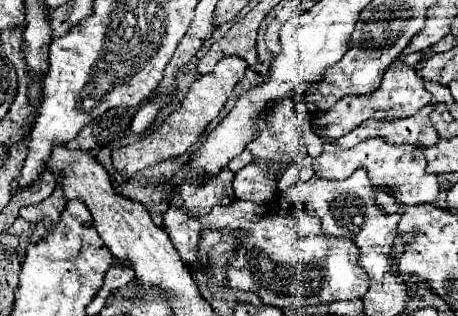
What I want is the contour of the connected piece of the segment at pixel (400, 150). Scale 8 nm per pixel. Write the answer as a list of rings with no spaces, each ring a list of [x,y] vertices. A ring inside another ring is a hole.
[[[379,138],[365,140],[353,148],[341,148],[341,146],[327,142],[323,146],[323,154],[319,158],[315,158],[315,164],[313,164],[315,176],[325,178],[325,180],[345,180],[359,168],[367,168],[369,178],[375,184],[375,188],[381,188],[381,190],[393,194],[403,204],[435,202],[435,198],[439,196],[439,190],[441,190],[439,178],[425,170],[427,162],[423,156],[423,148],[419,148],[419,146],[409,146],[409,144],[397,146],[397,144],[381,142]]]

